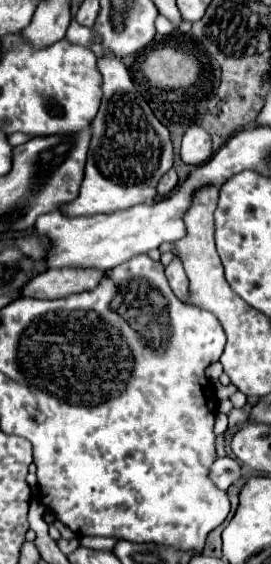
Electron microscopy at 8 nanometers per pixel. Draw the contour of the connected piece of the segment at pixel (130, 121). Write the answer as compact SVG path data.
M106 53L98 59L98 69L104 77L104 97L92 123L92 143L80 195L60 209L60 213L68 217L112 213L116 209L128 209L138 203L154 201L156 183L166 171L172 169L174 163L168 129L154 117L144 97L140 97L124 63Z

